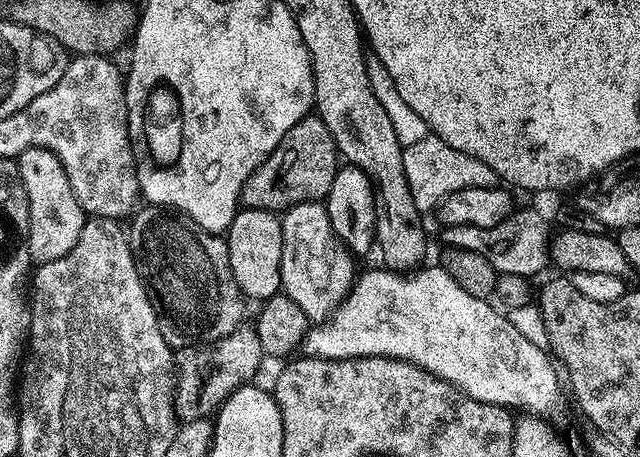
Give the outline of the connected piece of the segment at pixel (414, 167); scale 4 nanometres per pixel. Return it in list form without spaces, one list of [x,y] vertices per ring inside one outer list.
[[[432,133],[423,137],[423,141],[403,148],[403,173],[407,173],[407,185],[411,189],[411,197],[415,197],[415,205],[422,213],[436,212],[444,199],[451,197],[451,193],[459,193],[459,189],[468,187],[487,189],[498,186],[499,183],[491,165],[483,165],[479,157],[459,153],[459,149],[451,149],[447,141]]]

